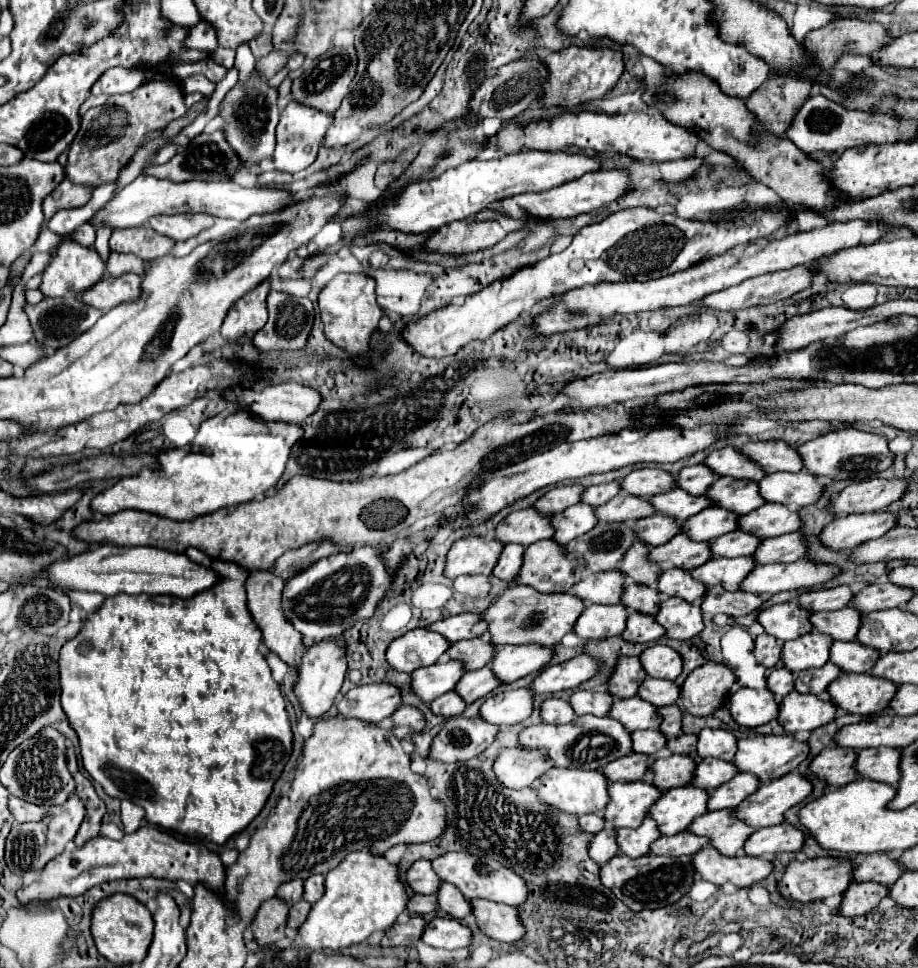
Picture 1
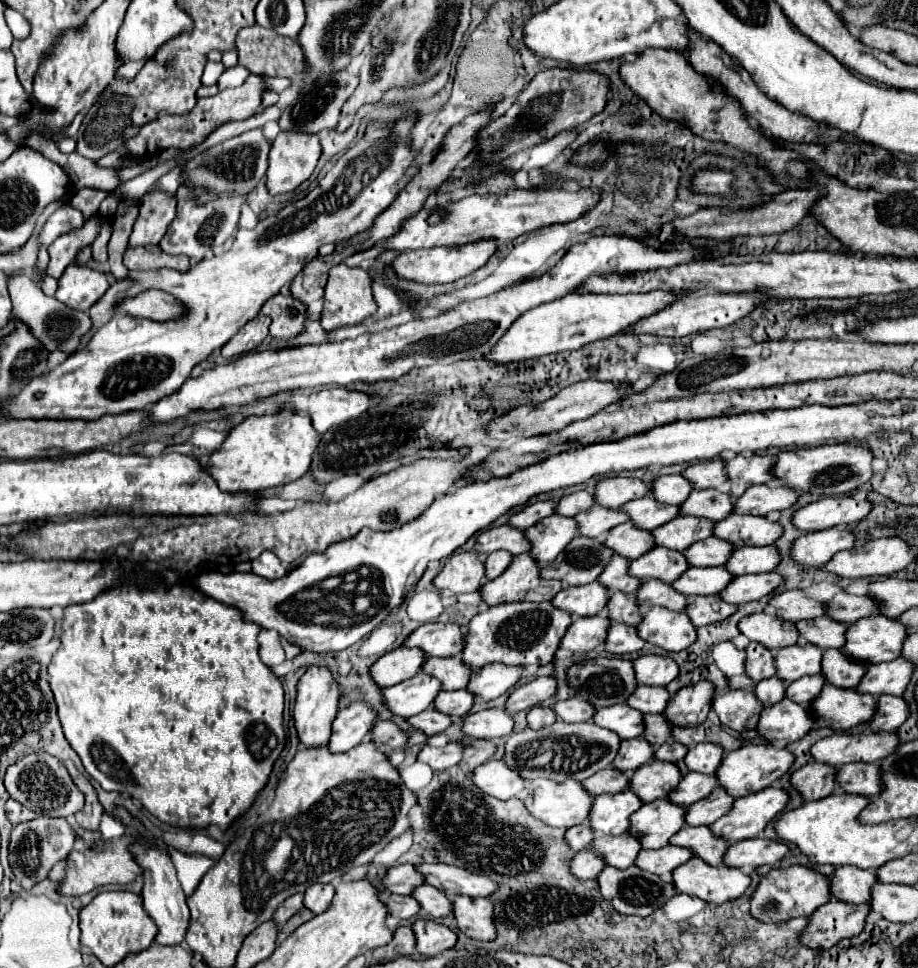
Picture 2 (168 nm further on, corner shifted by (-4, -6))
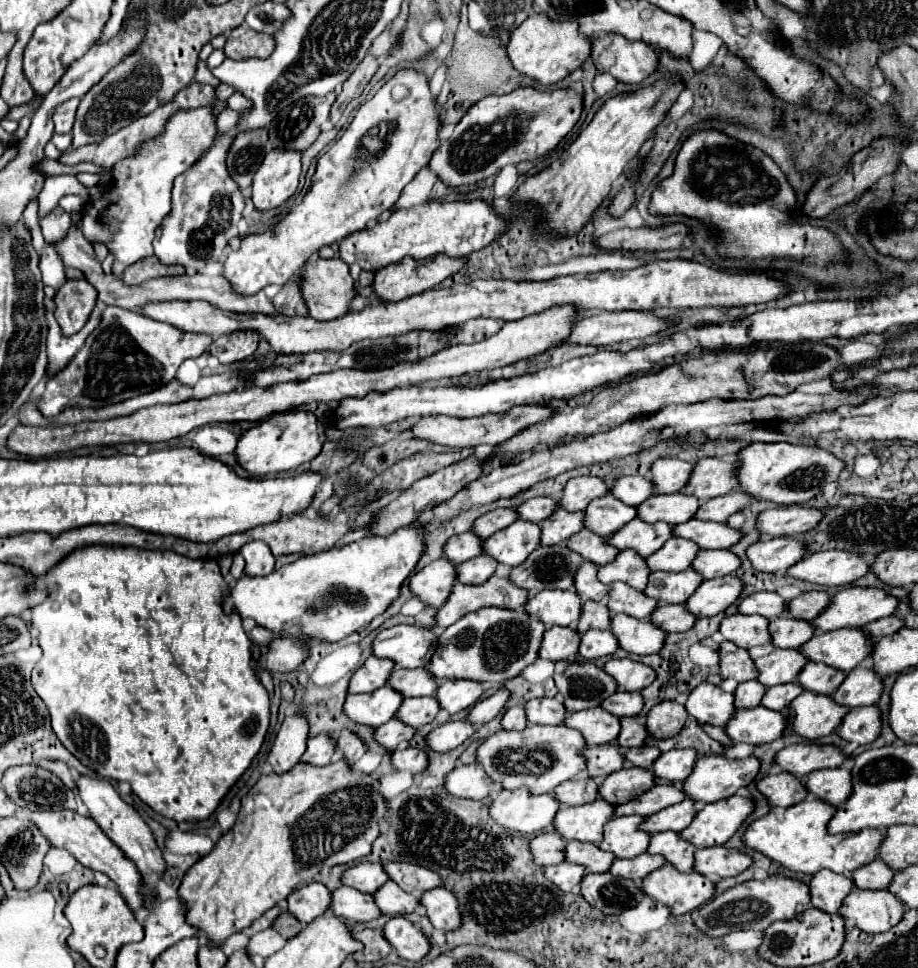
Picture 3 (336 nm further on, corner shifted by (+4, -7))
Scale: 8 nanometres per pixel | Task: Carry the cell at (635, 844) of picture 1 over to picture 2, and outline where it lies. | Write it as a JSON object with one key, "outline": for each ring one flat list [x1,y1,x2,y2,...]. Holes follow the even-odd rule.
{"outline":[[628,833,618,835,618,837,596,835,594,841,590,843,590,851,598,855,606,865,616,867,616,869,626,869,634,863,634,857,638,855,640,845,638,845,638,839,628,837]]}

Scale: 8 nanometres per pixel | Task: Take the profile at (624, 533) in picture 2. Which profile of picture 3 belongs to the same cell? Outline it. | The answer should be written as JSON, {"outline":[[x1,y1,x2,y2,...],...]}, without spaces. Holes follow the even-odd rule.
{"outline":[[582,530,582,532,574,534,574,538,566,540,566,546,570,550,582,554,584,560,590,560,598,566,610,564,618,556,618,550,614,550,612,546,606,546,606,538,594,536,592,530]]}

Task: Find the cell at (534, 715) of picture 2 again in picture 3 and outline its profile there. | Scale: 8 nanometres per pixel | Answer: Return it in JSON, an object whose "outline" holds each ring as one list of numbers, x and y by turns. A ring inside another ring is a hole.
{"outline":[[514,706,514,708,508,708,504,718,502,718,502,726,504,730,524,730,526,726,526,710,524,706]]}

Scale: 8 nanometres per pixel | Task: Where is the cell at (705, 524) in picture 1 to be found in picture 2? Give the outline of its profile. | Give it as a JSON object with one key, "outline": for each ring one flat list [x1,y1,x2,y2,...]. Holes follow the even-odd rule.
{"outline":[[676,517,666,525,652,529,652,537,658,547,682,551,686,545,710,537,710,525,714,525,714,521,706,521,702,517]]}

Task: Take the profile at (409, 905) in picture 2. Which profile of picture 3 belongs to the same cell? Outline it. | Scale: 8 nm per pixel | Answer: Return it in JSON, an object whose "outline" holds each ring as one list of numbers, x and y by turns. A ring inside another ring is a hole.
{"outline":[[342,886,332,892,332,910,340,918,354,922,370,922,382,916,372,894,362,894,350,886]]}

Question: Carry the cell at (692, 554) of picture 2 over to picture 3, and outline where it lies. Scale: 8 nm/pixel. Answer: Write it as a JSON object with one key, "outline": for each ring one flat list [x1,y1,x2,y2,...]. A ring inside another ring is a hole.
{"outline":[[670,538,658,552,646,558,650,570,666,570,666,572,682,572,690,568,696,554,700,552,694,542,686,542,686,538]]}

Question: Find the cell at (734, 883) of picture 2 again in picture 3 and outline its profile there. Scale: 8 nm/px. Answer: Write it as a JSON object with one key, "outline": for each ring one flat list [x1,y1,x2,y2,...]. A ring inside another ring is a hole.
{"outline":[[664,864,662,868,648,874,642,882,642,890,672,908,672,914,686,914,698,910,716,894,716,882,698,872,680,872,674,866]]}

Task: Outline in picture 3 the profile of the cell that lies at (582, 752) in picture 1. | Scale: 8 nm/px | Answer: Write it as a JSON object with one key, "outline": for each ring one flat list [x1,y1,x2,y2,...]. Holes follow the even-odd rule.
{"outline":[[530,724,522,732,500,732,490,736,478,748,478,762,484,766,488,776,494,782,500,782,502,788,520,788,528,786,532,794,554,792,554,786,580,776,586,770,586,740,578,730,568,726,538,726],[520,754,526,756,526,762,520,762]]}

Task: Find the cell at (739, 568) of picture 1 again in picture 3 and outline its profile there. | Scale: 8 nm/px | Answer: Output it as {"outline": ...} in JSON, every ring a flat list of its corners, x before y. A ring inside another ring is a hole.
{"outline":[[692,568,682,572,652,572,644,594,660,602,684,604,702,582,704,578]]}

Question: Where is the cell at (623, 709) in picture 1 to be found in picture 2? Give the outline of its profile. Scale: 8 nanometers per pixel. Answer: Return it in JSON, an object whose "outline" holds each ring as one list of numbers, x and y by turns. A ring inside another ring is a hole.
{"outline":[[612,705,598,709,592,717,596,725,602,725,610,731,614,731,620,739,634,739,642,735,642,713,636,709,630,709,630,705]]}

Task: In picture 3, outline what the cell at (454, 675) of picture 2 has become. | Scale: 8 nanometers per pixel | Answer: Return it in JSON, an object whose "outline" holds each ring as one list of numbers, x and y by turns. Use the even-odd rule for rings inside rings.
{"outline":[[396,668,392,672,388,684,392,688,396,688,400,694,404,694,406,698,430,696,430,694,434,694,434,690,438,690,436,678,430,678,430,672,426,668,418,668,418,670]]}

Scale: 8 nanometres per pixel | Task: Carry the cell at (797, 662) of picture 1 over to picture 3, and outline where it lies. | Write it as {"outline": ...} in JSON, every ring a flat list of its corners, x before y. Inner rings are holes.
{"outline":[[776,648,774,652,760,656,754,660,758,666,758,680,770,688,770,686,778,686,778,684,786,684,786,682,794,682,798,678,798,674,802,672,802,666,806,666,806,658,802,658,800,650,782,650]]}

